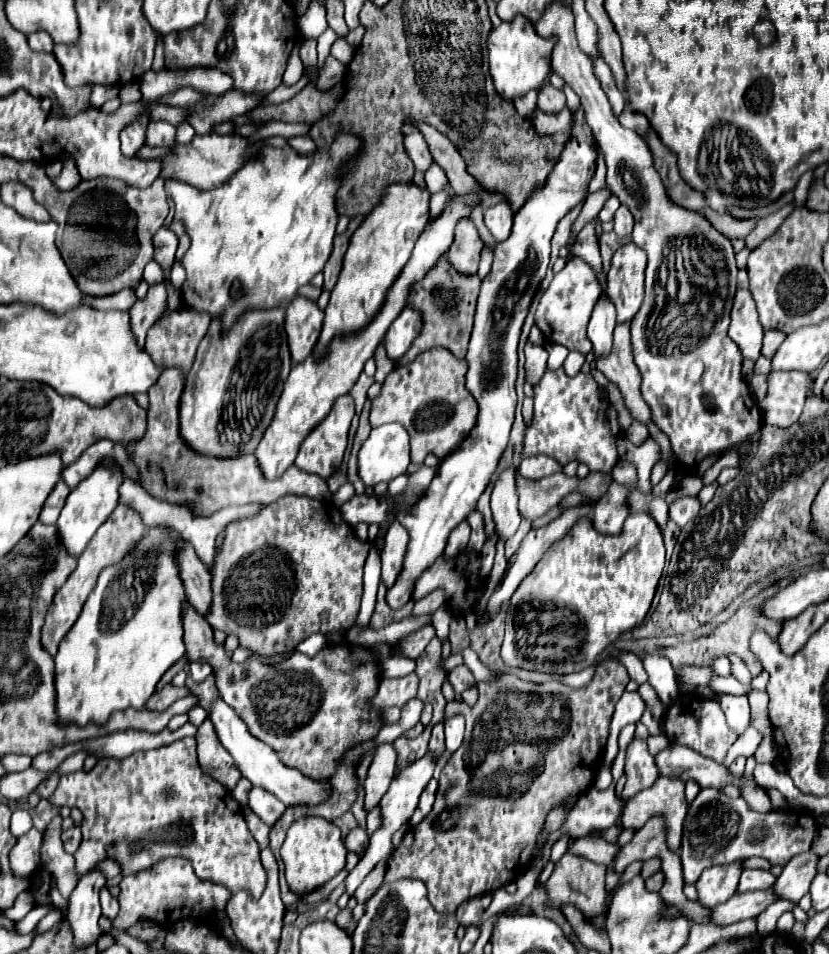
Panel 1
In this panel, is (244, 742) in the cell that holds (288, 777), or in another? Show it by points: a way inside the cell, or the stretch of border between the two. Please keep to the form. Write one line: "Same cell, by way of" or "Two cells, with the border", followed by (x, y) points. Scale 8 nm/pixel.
Same cell, by way of (266, 760)

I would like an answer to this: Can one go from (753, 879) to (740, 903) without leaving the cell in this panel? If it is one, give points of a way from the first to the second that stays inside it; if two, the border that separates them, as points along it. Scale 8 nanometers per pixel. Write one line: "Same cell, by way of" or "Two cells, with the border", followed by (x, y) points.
Two cells, with the border (736, 893), (765, 891), (767, 888), (773, 887), (775, 885)

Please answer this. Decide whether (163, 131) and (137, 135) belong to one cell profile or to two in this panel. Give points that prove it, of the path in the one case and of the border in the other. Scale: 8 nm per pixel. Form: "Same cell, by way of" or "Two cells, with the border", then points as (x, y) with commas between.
Two cells, with the border (146, 144), (147, 125), (149, 125), (151, 118)

